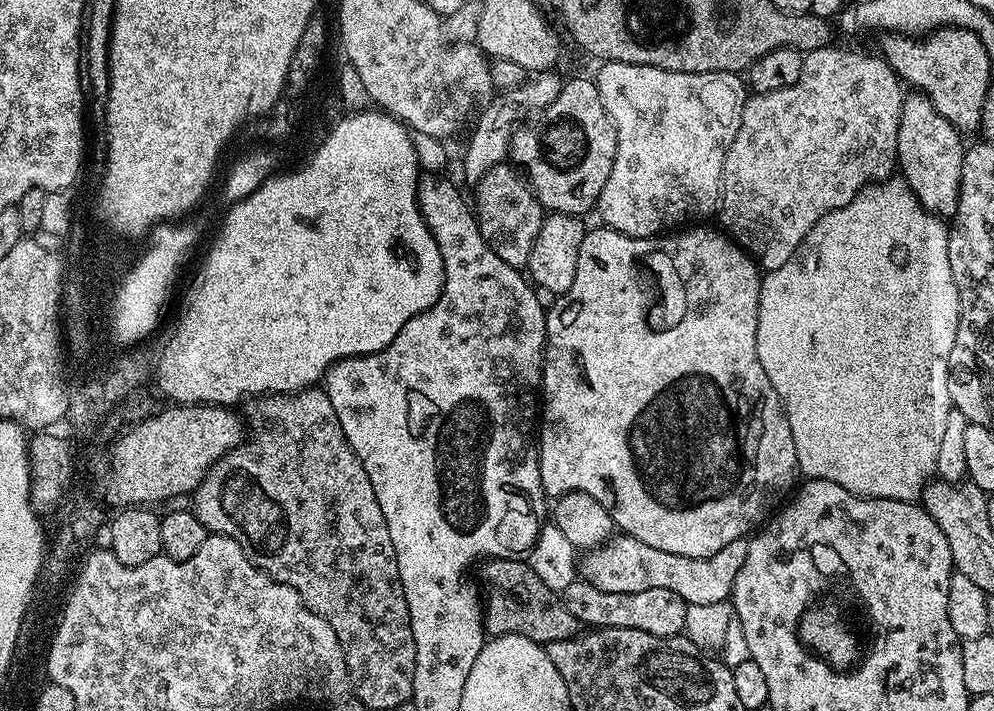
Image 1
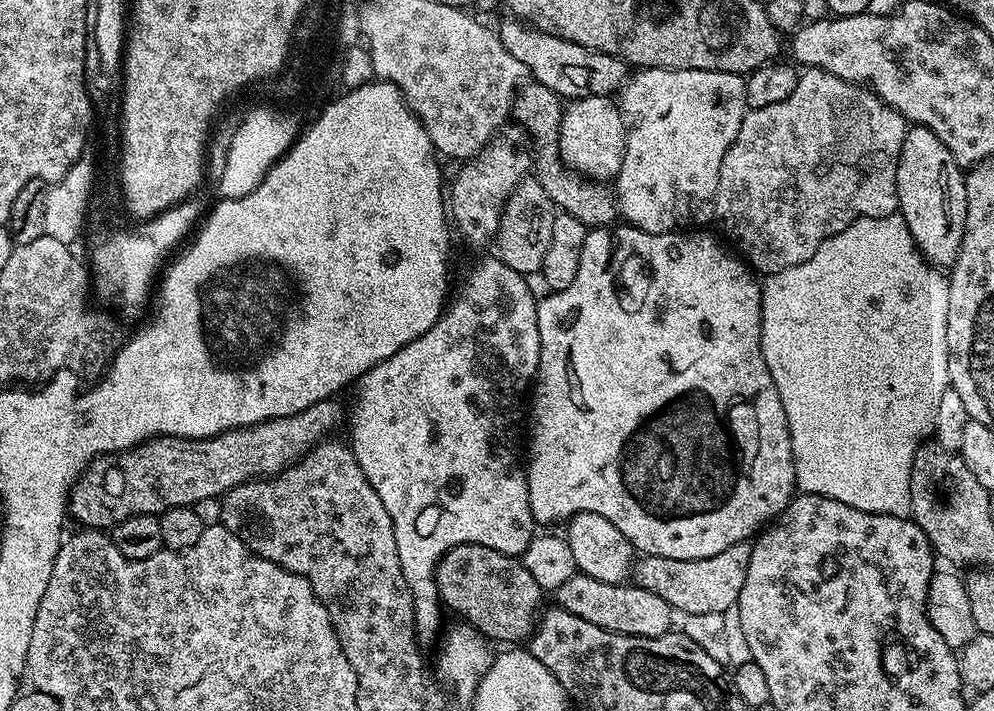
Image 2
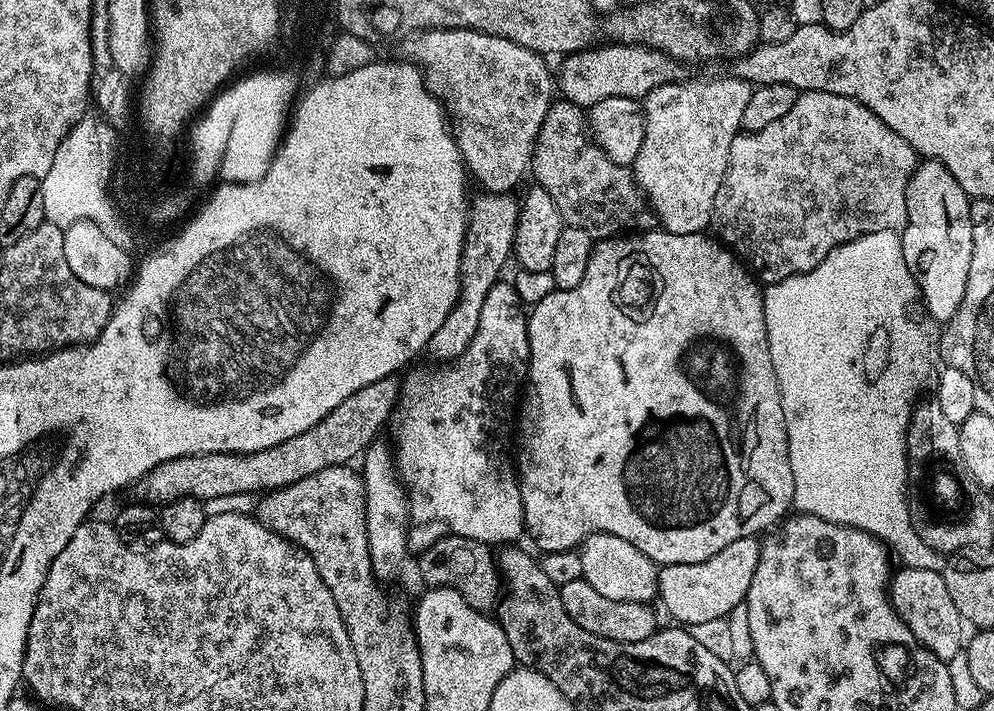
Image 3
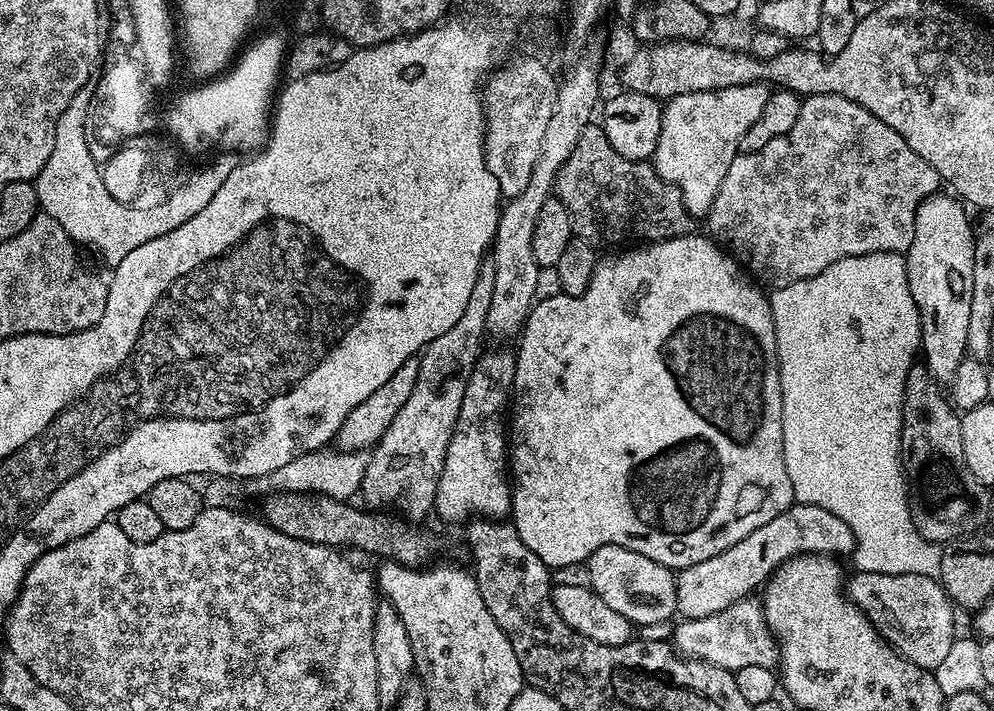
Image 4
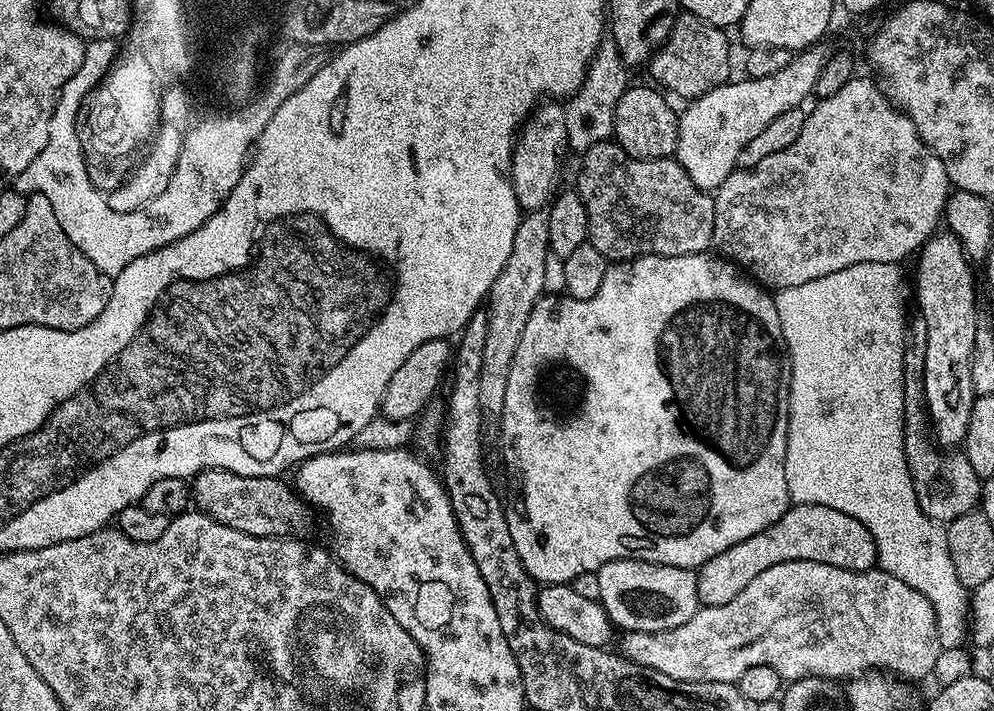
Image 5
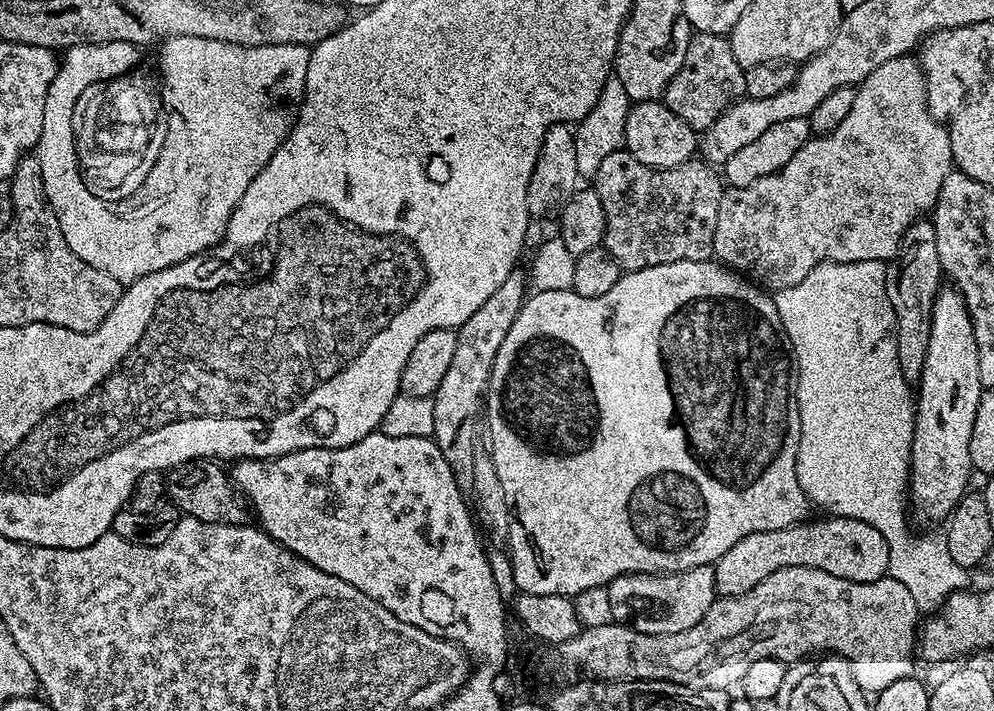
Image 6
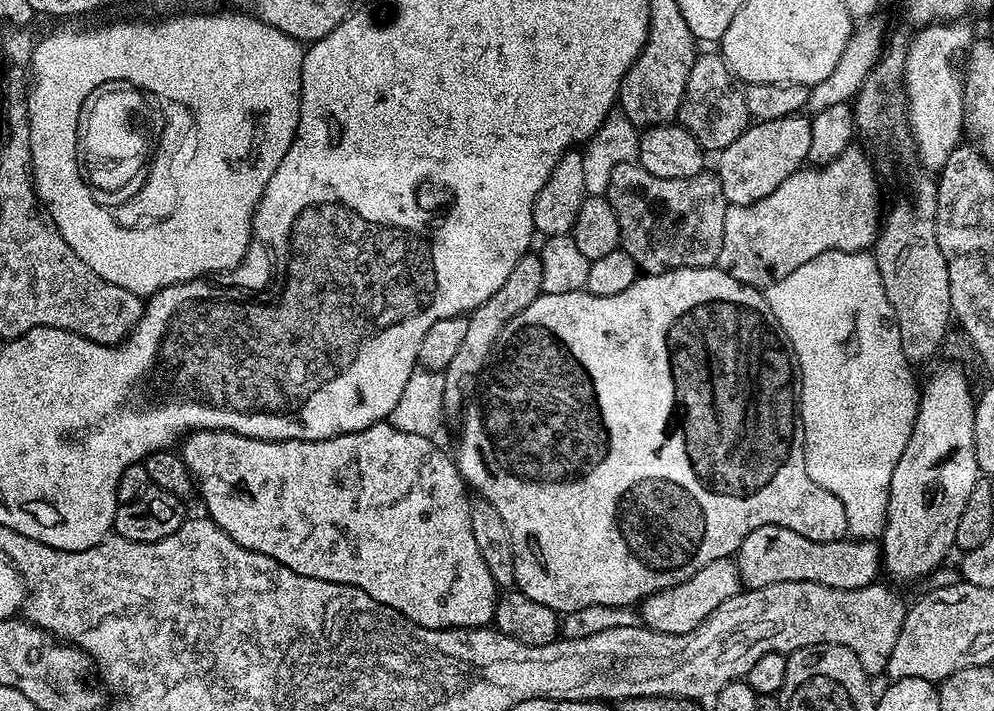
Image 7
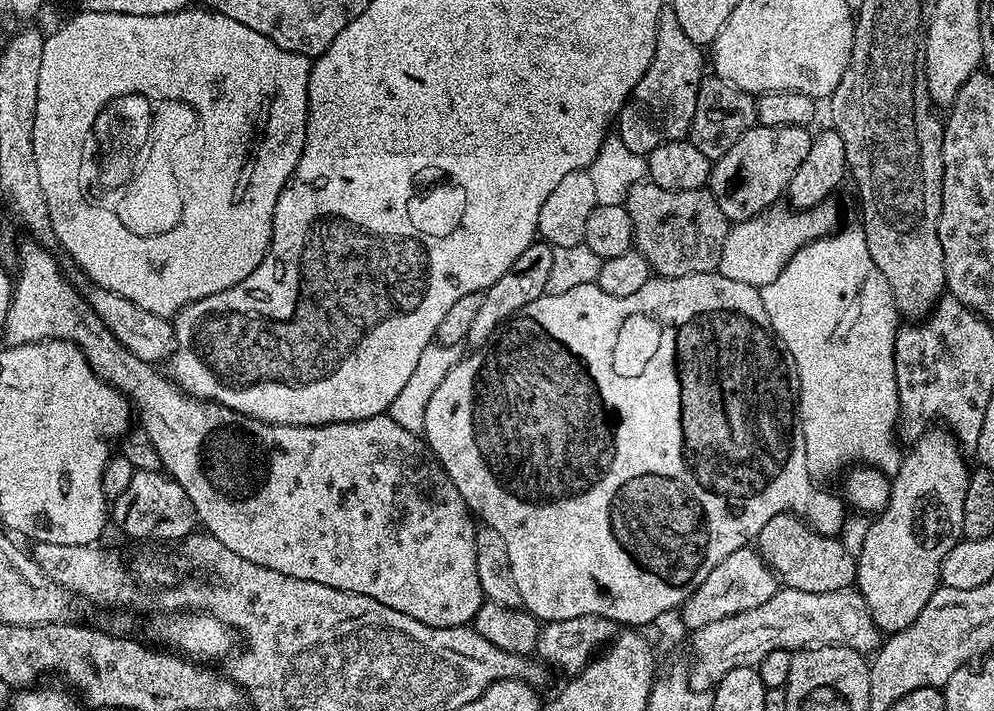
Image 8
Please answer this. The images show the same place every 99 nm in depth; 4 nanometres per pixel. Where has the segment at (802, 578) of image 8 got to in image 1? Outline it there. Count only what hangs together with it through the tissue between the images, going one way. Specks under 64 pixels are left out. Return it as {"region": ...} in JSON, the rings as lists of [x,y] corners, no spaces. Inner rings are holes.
{"region":[[[623,534],[613,535],[607,544],[585,551],[578,560],[579,579],[598,586],[610,594],[638,594],[638,590],[674,590],[685,604],[709,605],[722,603],[731,597],[734,578],[746,562],[748,540],[735,540],[730,546],[722,546],[718,554],[702,558],[686,558],[682,554],[666,554],[666,550],[654,550],[646,542]]]}

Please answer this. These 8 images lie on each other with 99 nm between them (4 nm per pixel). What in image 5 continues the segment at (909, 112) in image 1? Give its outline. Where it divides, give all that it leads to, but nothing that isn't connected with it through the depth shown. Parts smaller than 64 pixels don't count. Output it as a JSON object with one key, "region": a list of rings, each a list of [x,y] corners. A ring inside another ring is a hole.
{"region":[[[944,230],[934,234],[918,253],[916,264],[916,304],[920,307],[919,319],[926,322],[926,366],[924,367],[924,393],[928,403],[930,432],[937,445],[952,450],[963,445],[966,426],[970,426],[970,410],[977,398],[970,382],[970,358],[974,350],[976,317],[976,276],[972,273],[973,261],[969,260],[964,247],[951,232]]]}

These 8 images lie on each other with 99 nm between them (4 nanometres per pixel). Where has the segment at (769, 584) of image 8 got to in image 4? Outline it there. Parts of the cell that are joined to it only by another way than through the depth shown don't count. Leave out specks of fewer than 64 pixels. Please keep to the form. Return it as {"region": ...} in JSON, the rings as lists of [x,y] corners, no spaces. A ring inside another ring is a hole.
{"region":[[[611,544],[594,550],[586,563],[590,570],[590,586],[598,598],[602,598],[606,606],[618,610],[632,625],[664,624],[677,615],[676,572],[654,562],[654,558]]]}

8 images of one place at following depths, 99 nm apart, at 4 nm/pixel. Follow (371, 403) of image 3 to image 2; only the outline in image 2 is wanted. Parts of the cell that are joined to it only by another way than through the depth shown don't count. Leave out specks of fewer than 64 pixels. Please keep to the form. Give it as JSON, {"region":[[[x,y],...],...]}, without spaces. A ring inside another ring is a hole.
{"region":[[[333,398],[323,400],[314,406],[310,406],[305,412],[298,414],[290,414],[286,418],[274,418],[267,420],[261,424],[251,424],[245,428],[235,428],[229,432],[223,432],[217,436],[212,436],[208,440],[187,440],[181,436],[153,436],[150,440],[145,440],[144,443],[136,445],[134,448],[129,448],[128,451],[119,454],[109,454],[107,456],[98,456],[80,475],[79,480],[75,481],[74,487],[70,493],[70,512],[71,515],[76,515],[81,520],[83,527],[88,530],[110,530],[118,522],[126,522],[126,518],[134,518],[135,516],[159,516],[160,513],[170,510],[171,508],[191,508],[193,504],[201,501],[204,498],[223,497],[224,493],[229,492],[234,486],[244,484],[248,480],[259,480],[270,476],[276,476],[280,472],[284,472],[287,468],[299,462],[307,452],[311,452],[321,440],[331,437],[332,432],[340,423],[345,423],[346,408],[339,404],[339,399]]]}

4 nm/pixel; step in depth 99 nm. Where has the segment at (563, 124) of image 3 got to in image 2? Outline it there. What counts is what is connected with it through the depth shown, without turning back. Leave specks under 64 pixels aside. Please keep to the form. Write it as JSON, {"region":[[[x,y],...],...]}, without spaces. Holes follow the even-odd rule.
{"region":[[[528,82],[517,91],[512,104],[512,116],[515,123],[524,129],[530,141],[530,164],[534,169],[536,181],[550,194],[552,203],[559,211],[578,218],[578,222],[587,224],[589,229],[604,228],[612,219],[617,219],[615,191],[607,183],[589,180],[579,172],[569,168],[560,156],[560,127],[564,117],[565,105],[554,91],[537,82]]]}

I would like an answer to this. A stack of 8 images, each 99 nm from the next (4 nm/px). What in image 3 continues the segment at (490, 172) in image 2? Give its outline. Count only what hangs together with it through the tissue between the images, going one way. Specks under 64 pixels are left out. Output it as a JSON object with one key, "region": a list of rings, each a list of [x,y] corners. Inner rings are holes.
{"region":[[[509,192],[479,193],[480,197],[471,201],[468,209],[468,229],[464,235],[462,246],[462,262],[460,263],[460,289],[458,298],[446,314],[446,322],[430,338],[426,352],[438,362],[457,360],[470,346],[474,338],[474,330],[478,330],[478,317],[482,314],[482,302],[486,302],[486,294],[501,279],[500,271],[504,263],[512,256],[514,234],[516,233],[517,216],[520,213],[517,197]]]}

